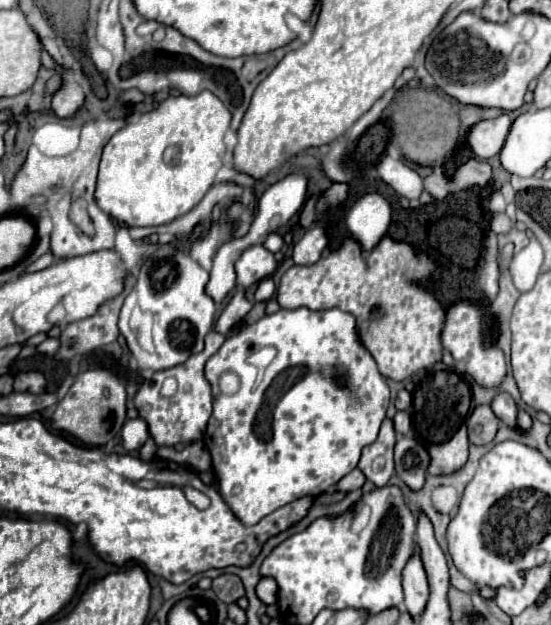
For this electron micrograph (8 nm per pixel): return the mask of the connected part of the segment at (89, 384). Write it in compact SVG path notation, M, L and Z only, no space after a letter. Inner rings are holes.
M95 368L95 370L85 370L75 376L75 382L71 384L69 392L57 404L51 426L55 430L69 432L71 436L75 436L77 440L81 440L87 446L101 448L121 432L125 420L127 420L125 382L121 382L107 368Z

